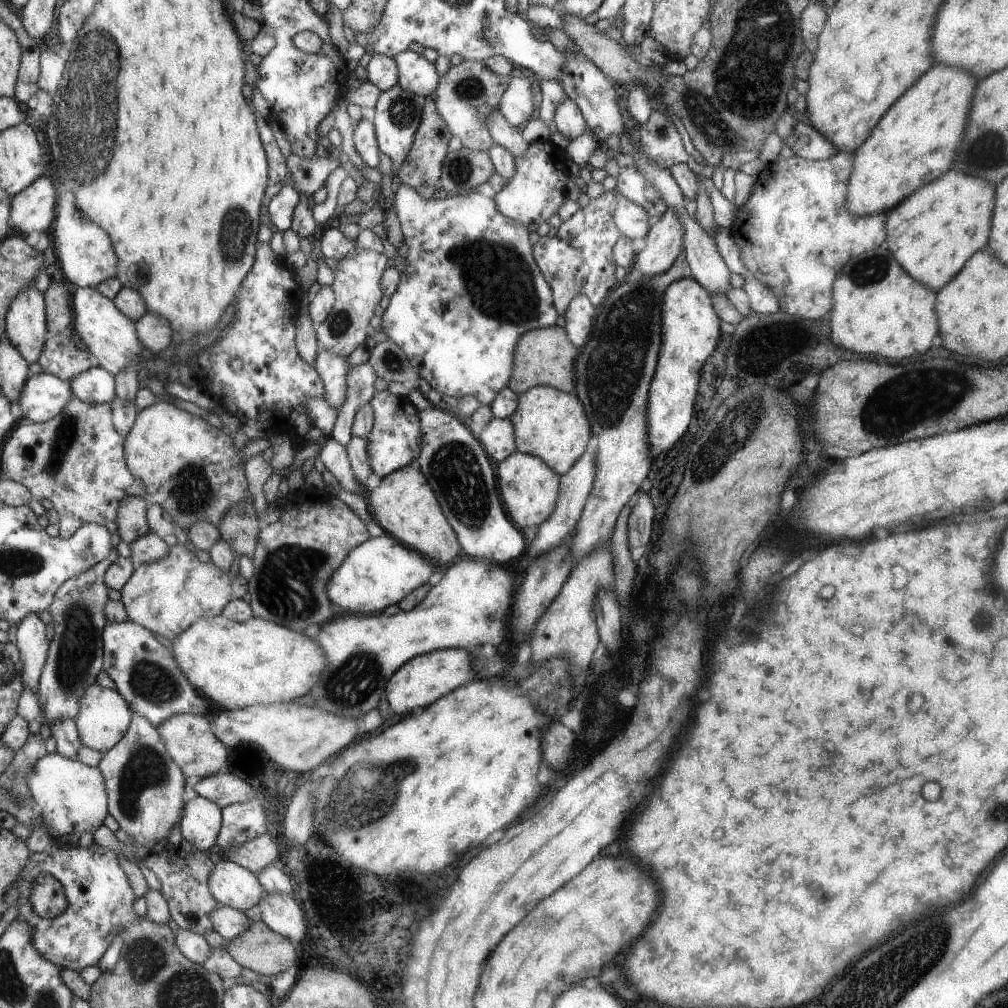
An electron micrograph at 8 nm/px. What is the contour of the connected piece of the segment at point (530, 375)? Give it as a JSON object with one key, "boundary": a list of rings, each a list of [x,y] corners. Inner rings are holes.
{"boundary":[[[564,327],[534,329],[521,336],[518,345],[518,372],[510,390],[522,395],[526,391],[548,385],[565,393],[574,393],[576,388],[576,360],[580,349],[573,345]]]}

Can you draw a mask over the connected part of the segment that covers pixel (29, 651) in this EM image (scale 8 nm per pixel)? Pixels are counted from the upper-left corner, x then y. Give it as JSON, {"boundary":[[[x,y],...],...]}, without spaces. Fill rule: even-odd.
{"boundary":[[[30,615],[19,626],[17,640],[25,664],[26,688],[40,695],[43,672],[53,644],[48,636],[48,624],[40,616]]]}

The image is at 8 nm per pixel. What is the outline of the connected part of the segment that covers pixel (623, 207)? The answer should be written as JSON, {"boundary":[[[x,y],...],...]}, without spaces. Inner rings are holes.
{"boundary":[[[622,198],[615,215],[618,228],[629,238],[645,238],[652,226],[649,212],[642,206]]]}

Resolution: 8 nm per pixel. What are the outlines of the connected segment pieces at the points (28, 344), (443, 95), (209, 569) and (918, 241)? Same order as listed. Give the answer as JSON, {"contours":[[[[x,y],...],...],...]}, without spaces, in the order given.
{"contours":[[[[34,283],[21,292],[9,312],[7,337],[31,363],[39,362],[49,344],[49,308],[45,293]]],[[[464,60],[457,66],[452,65],[446,74],[439,78],[433,95],[437,112],[464,147],[474,151],[489,151],[494,147],[488,120],[490,114],[500,108],[500,102],[512,80],[511,75],[500,76],[492,72],[485,61],[477,60]]],[[[178,542],[177,545],[169,547],[169,555],[165,559],[144,563],[139,565],[139,568],[135,568],[130,582],[122,591],[122,600],[128,607],[132,622],[173,641],[197,620],[220,615],[232,598],[242,599],[249,592],[248,585],[240,574],[236,578],[232,578],[229,571],[223,571],[212,561],[208,563],[198,561],[196,553],[192,552],[187,544]]],[[[950,170],[924,187],[917,188],[908,199],[888,211],[886,222],[887,238],[883,246],[888,247],[902,268],[922,284],[938,292],[958,272],[970,258],[988,244],[994,216],[996,186],[984,178],[974,178],[964,172]]]]}

